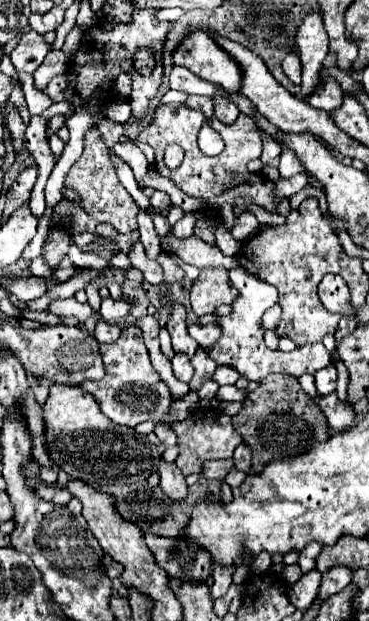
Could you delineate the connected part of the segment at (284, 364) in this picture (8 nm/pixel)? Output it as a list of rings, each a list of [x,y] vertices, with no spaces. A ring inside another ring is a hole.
[[[242,267],[230,269],[230,281],[238,289],[238,299],[232,303],[230,315],[214,315],[214,323],[222,329],[220,341],[216,345],[206,347],[206,353],[216,361],[216,365],[228,365],[246,377],[248,381],[260,381],[270,373],[284,373],[292,377],[300,377],[302,373],[316,373],[322,367],[330,365],[330,351],[322,343],[302,345],[290,353],[272,351],[264,345],[264,331],[260,329],[260,319],[268,307],[278,301],[278,289],[248,275]]]

